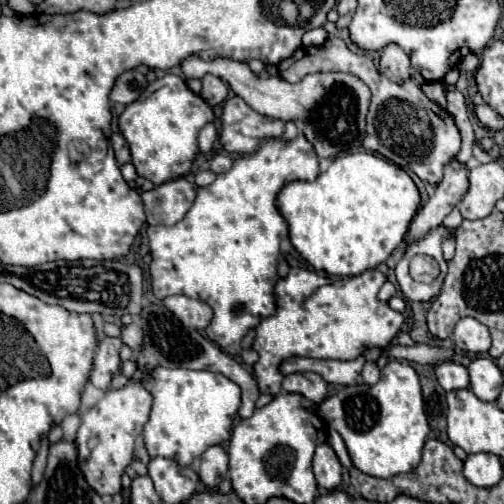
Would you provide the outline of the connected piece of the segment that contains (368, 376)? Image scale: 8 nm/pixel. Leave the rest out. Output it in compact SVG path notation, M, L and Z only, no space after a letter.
M367 362L363 366L363 370L361 370L361 378L363 378L363 384L365 386L375 384L379 380L379 368L377 368L377 364L375 362Z

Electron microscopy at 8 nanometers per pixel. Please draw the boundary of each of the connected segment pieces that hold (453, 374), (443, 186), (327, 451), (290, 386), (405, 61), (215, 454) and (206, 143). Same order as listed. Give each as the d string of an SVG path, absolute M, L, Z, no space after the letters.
M443 362L443 364L435 366L435 374L437 374L439 384L447 392L469 388L469 374L467 374L465 366L457 366L453 362Z
M451 160L447 164L435 194L429 198L425 206L421 206L421 210L413 218L409 232L415 240L423 238L431 228L437 228L443 222L443 218L453 210L453 206L465 196L469 188L467 172L469 172L467 164L461 164L457 160Z
M329 444L317 446L315 456L313 456L313 474L321 488L325 488L325 490L339 488L343 466L337 460L337 456Z
M315 372L285 376L283 390L289 394L301 394L303 398L307 398L315 404L321 404L327 398L327 382Z
M387 44L387 48L381 48L381 62L379 62L379 70L395 80L395 82L403 82L409 78L409 70L411 70L411 62L409 56L397 46L397 44Z
M221 446L207 448L201 456L197 474L207 488L217 488L227 476L227 452Z
M211 122L211 124L205 124L205 126L201 128L201 132L199 132L199 150L201 150L201 154L207 154L207 152L213 148L215 138L217 138L217 128L215 128L215 124L213 124L213 122Z

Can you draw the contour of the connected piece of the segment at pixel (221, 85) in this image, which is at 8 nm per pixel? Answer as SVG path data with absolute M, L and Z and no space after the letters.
M207 74L207 76L203 76L201 82L203 82L201 96L203 96L203 100L207 100L209 106L217 106L217 104L221 104L227 98L229 88L227 88L227 84L221 78Z

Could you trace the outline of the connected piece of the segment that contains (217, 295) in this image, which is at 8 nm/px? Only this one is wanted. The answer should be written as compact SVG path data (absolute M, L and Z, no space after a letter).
M297 136L295 140L267 140L255 154L241 156L233 162L229 172L217 174L217 180L209 186L197 190L197 198L185 218L169 228L149 226L149 250L151 250L151 288L153 294L163 300L173 294L183 294L195 300L201 300L211 306L213 320L207 326L205 334L211 342L215 342L229 356L241 354L243 336L255 328L261 318L275 314L275 282L277 276L277 256L279 244L287 238L289 228L285 218L277 208L277 194L289 182L303 180L311 182L319 174L317 154L313 146L305 140L305 136Z

